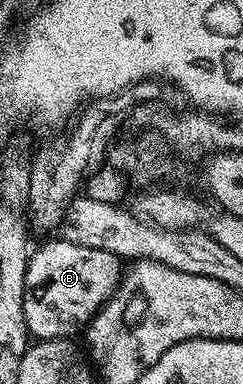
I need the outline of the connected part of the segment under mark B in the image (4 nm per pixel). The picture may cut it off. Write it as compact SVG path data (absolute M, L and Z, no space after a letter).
M62 238L51 240L39 249L30 253L25 274L25 290L23 291L23 313L28 333L35 340L57 340L71 338L75 331L86 329L96 312L102 308L106 300L119 289L119 281L125 271L120 257L109 250L99 250L93 246L81 246Z

